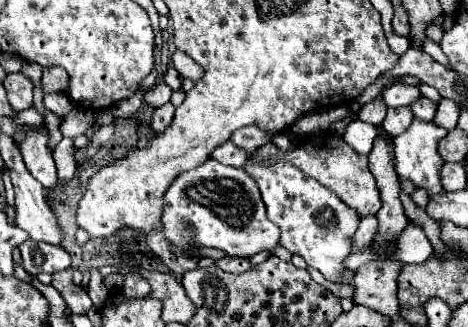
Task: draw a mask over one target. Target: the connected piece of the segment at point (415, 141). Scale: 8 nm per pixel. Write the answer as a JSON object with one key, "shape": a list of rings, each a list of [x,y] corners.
{"shape":[[[415,119],[405,133],[401,133],[393,139],[395,141],[395,169],[397,169],[399,177],[413,181],[415,187],[419,187],[419,189],[425,189],[429,199],[445,192],[441,186],[439,174],[444,162],[438,153],[439,139],[445,135],[447,135],[447,131],[437,127],[435,123],[425,123],[425,121]]]}

